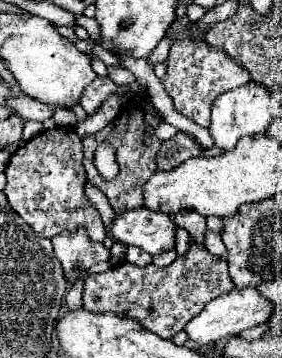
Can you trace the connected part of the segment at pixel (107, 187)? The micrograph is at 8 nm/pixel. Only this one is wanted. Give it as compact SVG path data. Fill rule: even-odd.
M138 94L127 103L124 108L121 108L121 112L117 114L117 118L113 122L109 122L99 134L95 136L83 136L83 152L85 152L85 158L83 158L83 166L85 166L85 172L87 172L87 182L91 182L95 188L99 188L107 198L109 198L109 204L115 212L123 212L123 210L135 210L135 208L141 208L143 206L143 184L147 182L147 178L155 172L157 164L157 152L163 144L163 140L159 140L157 136L153 136L153 130L163 122L163 116L155 110L151 96L149 94ZM101 140L109 140L115 150L117 150L117 162L119 162L119 174L113 178L113 180L105 180L95 164L93 164L93 154L95 154L95 148Z

